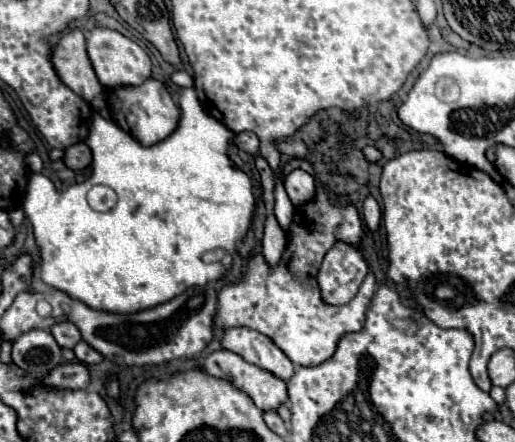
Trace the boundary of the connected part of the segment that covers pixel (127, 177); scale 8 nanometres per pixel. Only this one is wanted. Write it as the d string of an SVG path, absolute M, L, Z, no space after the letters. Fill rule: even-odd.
M195 89L181 90L178 106L181 111L179 127L173 135L153 147L143 147L119 125L95 115L87 137L87 145L93 151L93 175L83 183L59 190L41 173L31 175L23 211L33 225L35 243L41 253L39 273L43 283L67 293L91 309L137 313L181 295L187 287L205 285L225 275L231 265L235 243L249 231L255 209L253 187L249 177L235 169L227 157L227 143L233 133L203 111ZM93 185L107 185L117 193L119 201L109 213L97 213L89 207L85 195ZM215 249L225 251L221 261L205 263L203 255Z

